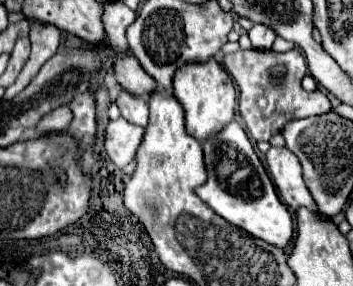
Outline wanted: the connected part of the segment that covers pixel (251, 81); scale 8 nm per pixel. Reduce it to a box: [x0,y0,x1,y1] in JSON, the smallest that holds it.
[223,49,331,143]

